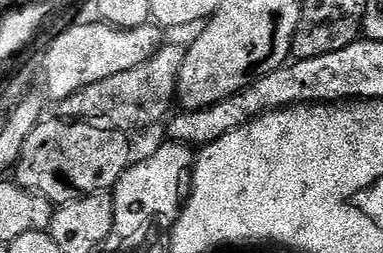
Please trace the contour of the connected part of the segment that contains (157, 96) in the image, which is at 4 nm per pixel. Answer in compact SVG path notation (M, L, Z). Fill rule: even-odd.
M167 42L151 59L144 61L144 65L136 65L136 69L128 73L104 77L104 81L96 81L96 85L88 85L88 89L72 93L72 97L57 104L57 114L67 121L105 121L127 133L163 122L171 114L170 106L175 106L178 78L185 56L181 46L178 48L176 44Z

